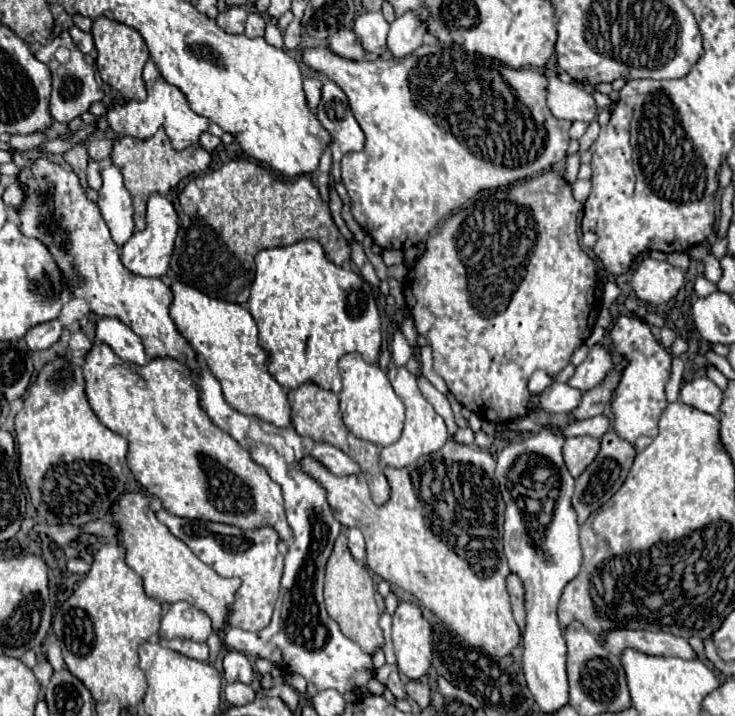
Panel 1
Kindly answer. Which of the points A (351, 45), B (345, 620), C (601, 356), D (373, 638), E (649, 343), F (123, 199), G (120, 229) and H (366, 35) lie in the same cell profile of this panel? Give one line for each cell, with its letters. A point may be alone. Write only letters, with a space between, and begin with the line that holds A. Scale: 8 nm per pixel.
A
B D
C
E
F G
H

